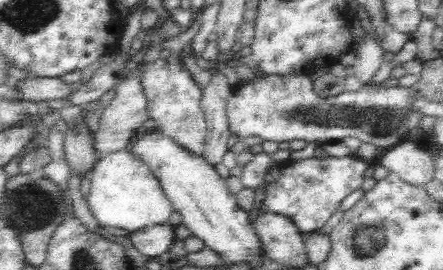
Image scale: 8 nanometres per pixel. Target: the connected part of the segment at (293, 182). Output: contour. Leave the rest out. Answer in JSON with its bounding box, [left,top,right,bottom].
[264,154,368,233]

